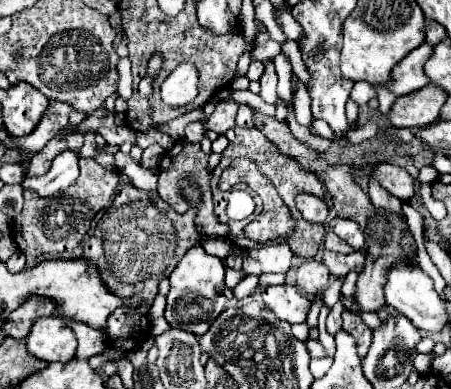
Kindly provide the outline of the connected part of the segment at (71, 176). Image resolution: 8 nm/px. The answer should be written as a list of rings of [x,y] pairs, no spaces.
[[[64,150],[52,162],[52,168],[46,176],[24,178],[22,188],[34,190],[36,194],[42,194],[44,198],[54,196],[78,180],[78,160],[80,160],[80,154],[76,150]]]

